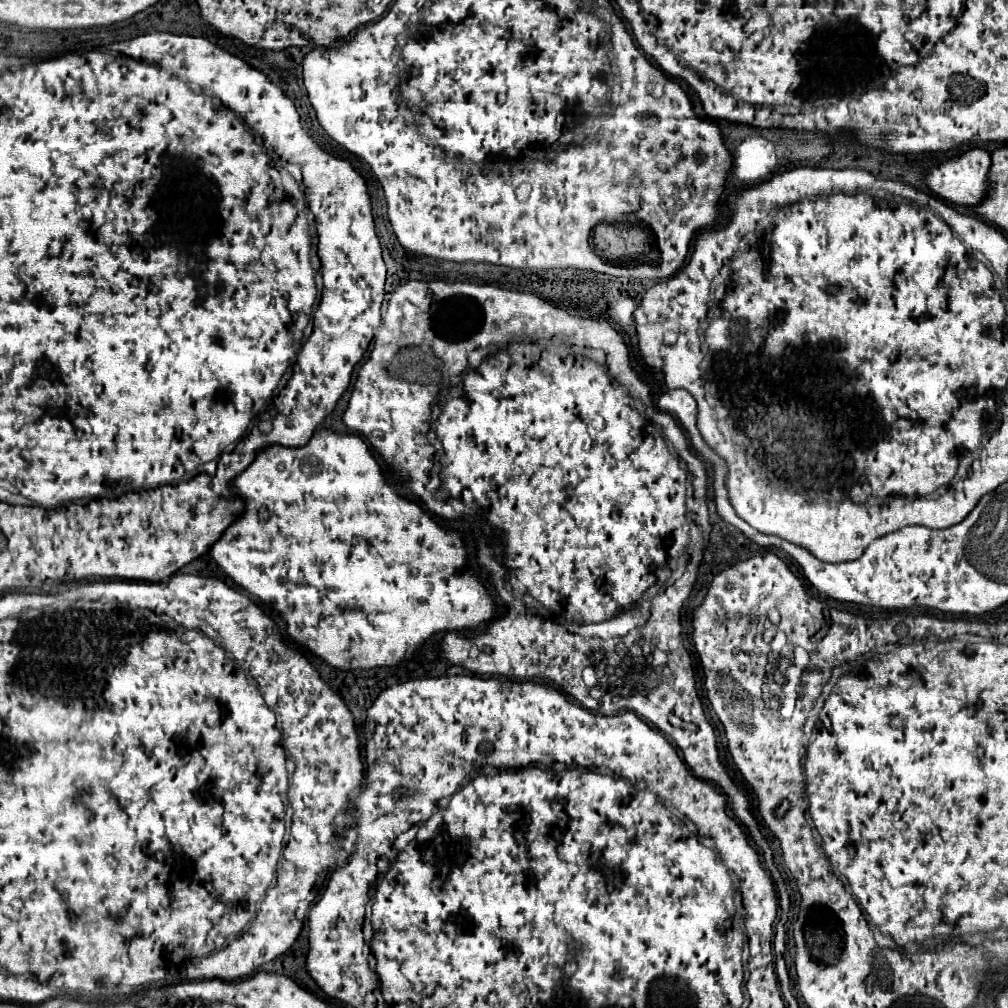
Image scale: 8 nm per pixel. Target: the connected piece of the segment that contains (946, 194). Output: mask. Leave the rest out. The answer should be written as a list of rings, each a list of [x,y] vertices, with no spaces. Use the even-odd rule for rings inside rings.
[[[972,148],[972,150],[964,152],[958,158],[946,160],[940,166],[932,168],[932,172],[926,178],[926,184],[934,194],[938,194],[940,198],[944,198],[952,204],[960,204],[960,206],[966,206],[966,208],[976,208],[986,200],[986,196],[990,192],[990,182],[988,182],[990,180],[988,178],[990,166],[992,166],[990,154],[982,148]]]

